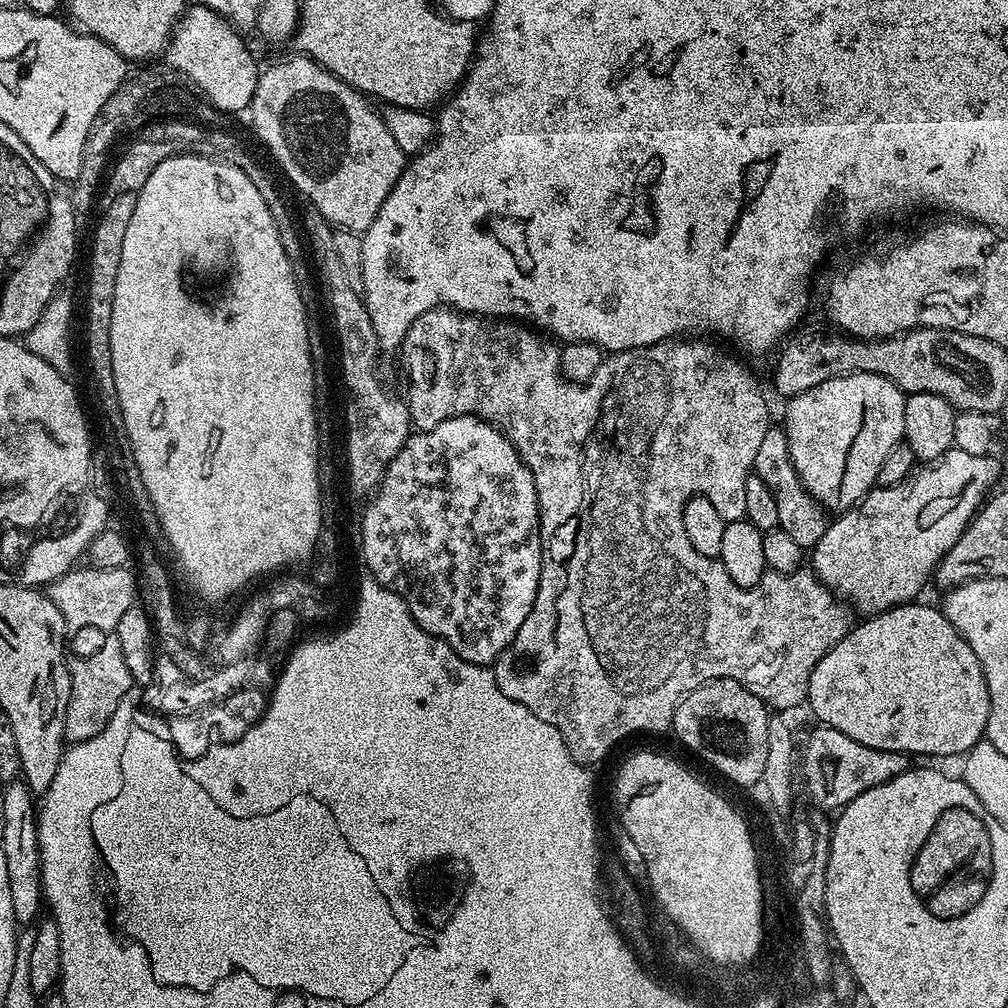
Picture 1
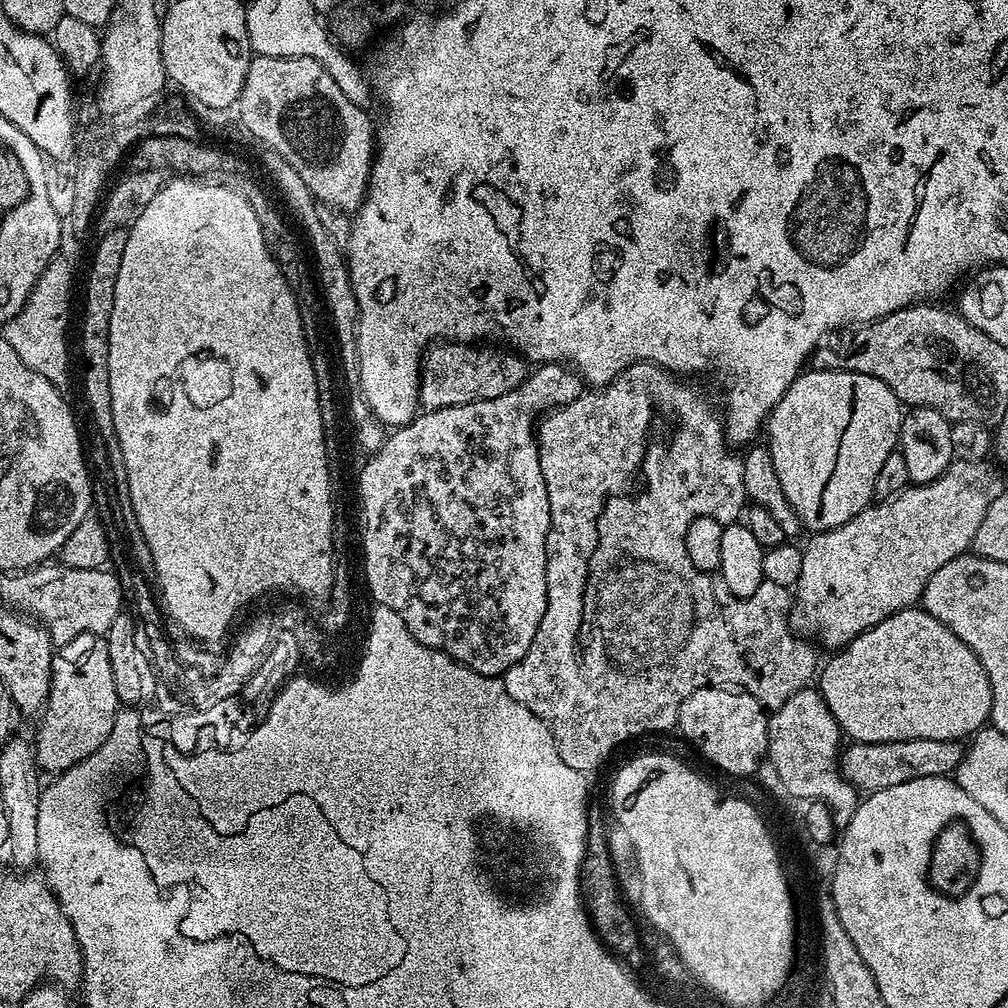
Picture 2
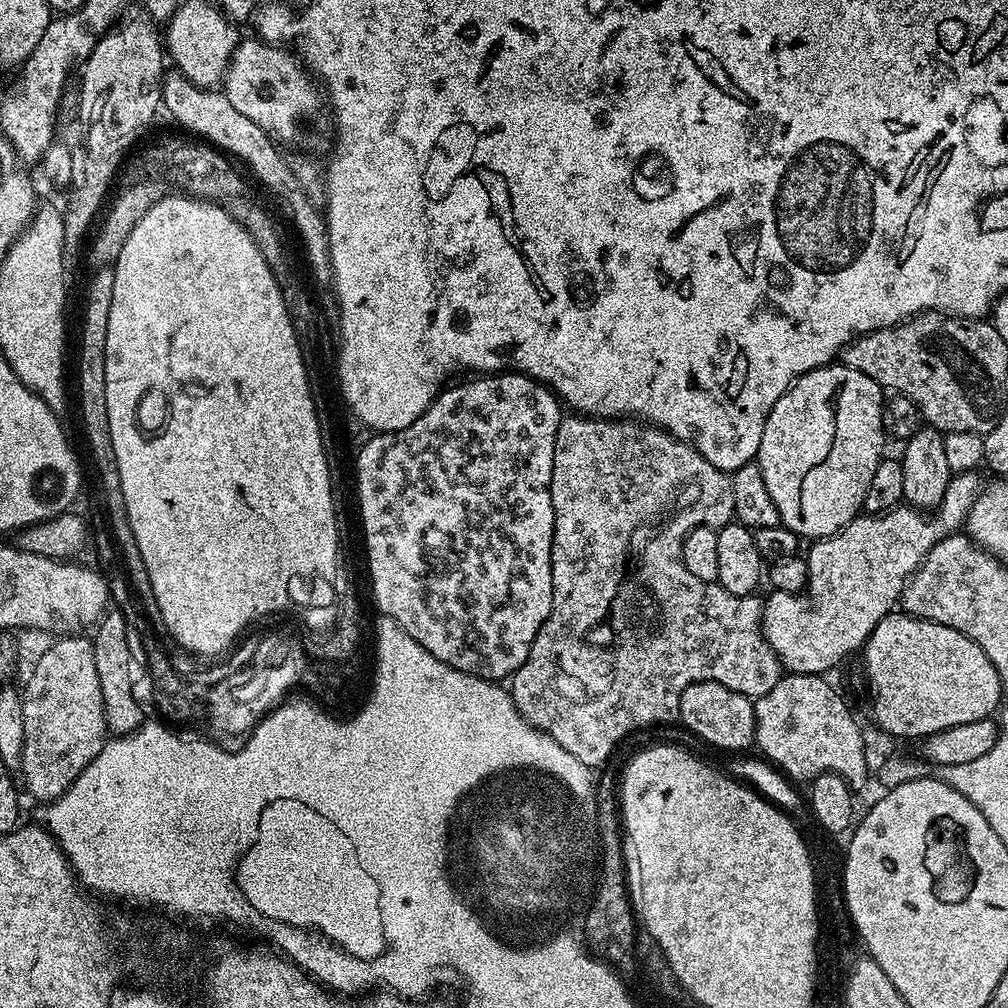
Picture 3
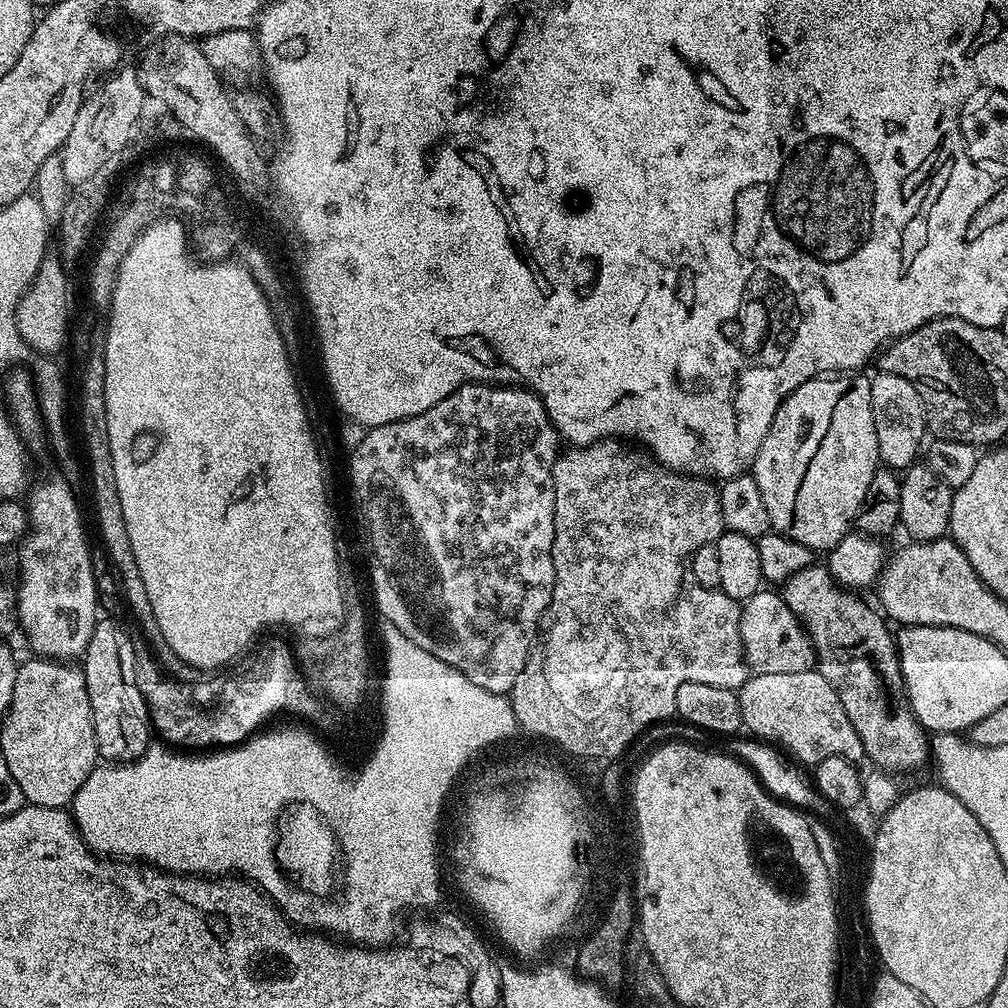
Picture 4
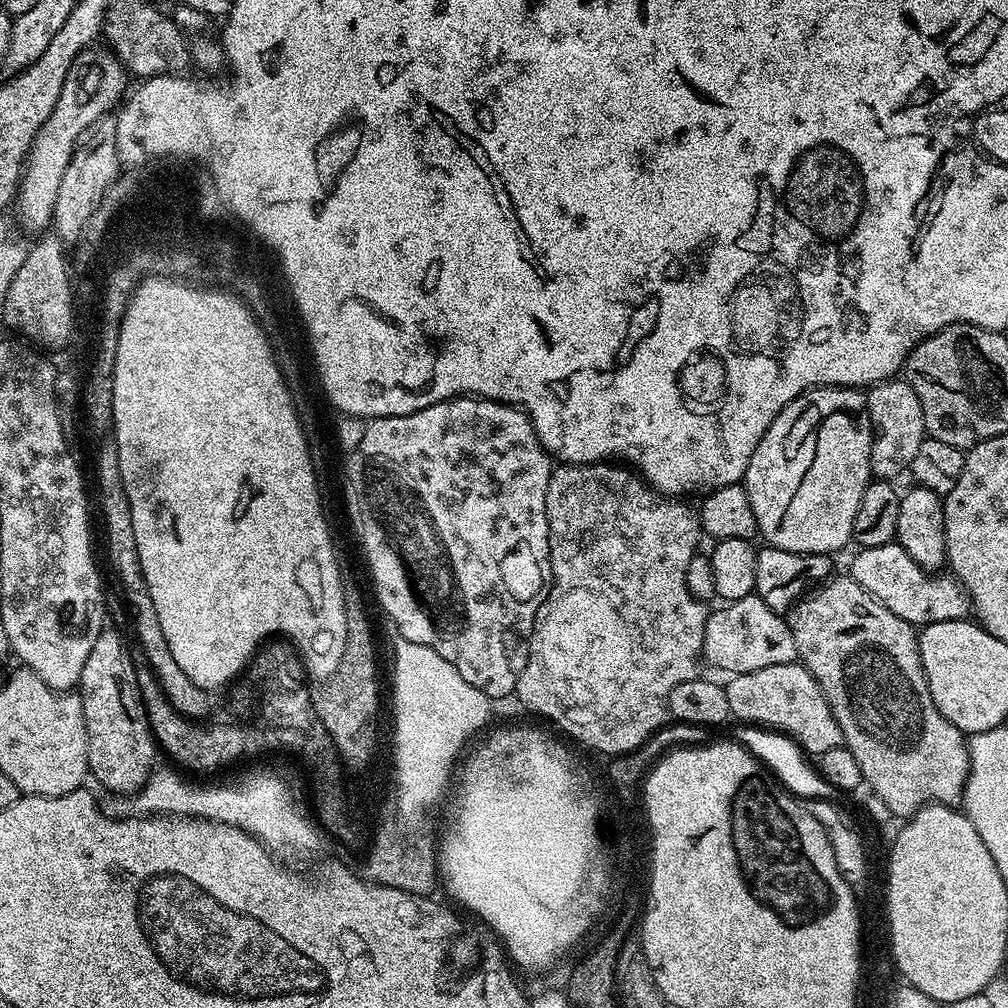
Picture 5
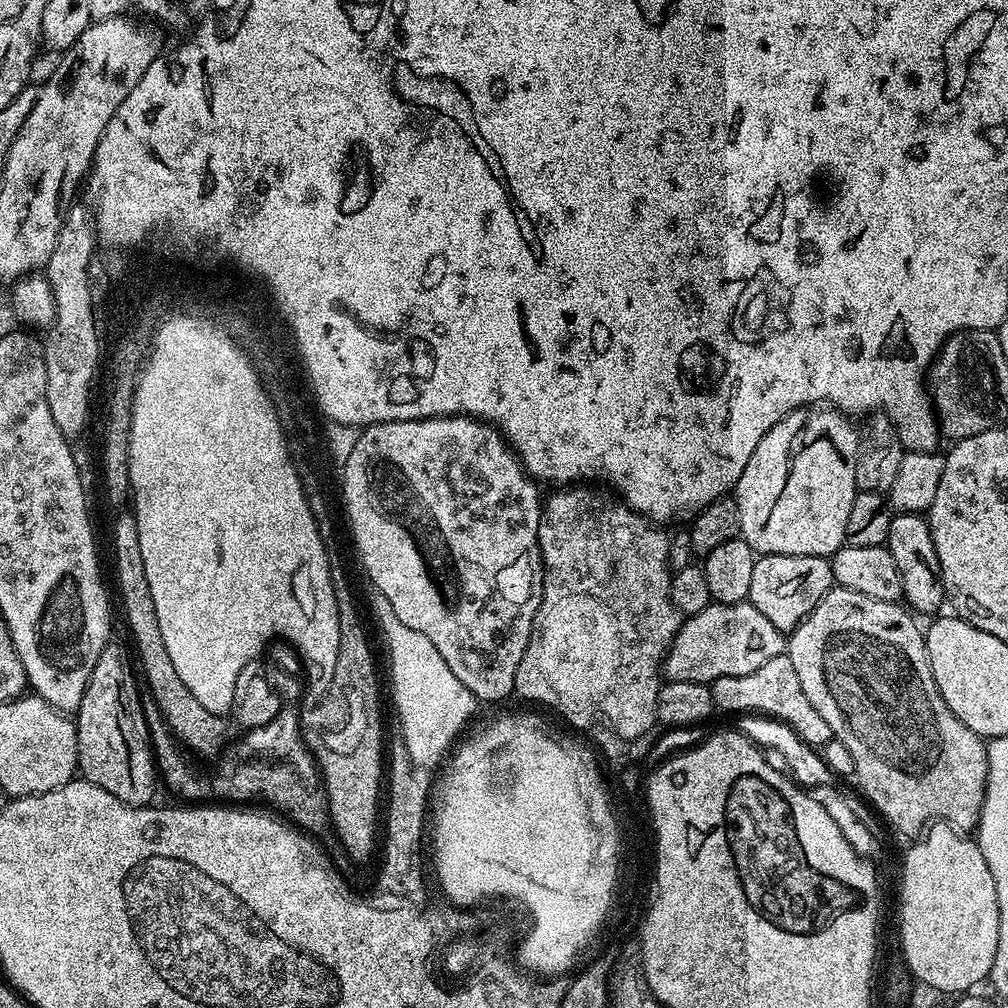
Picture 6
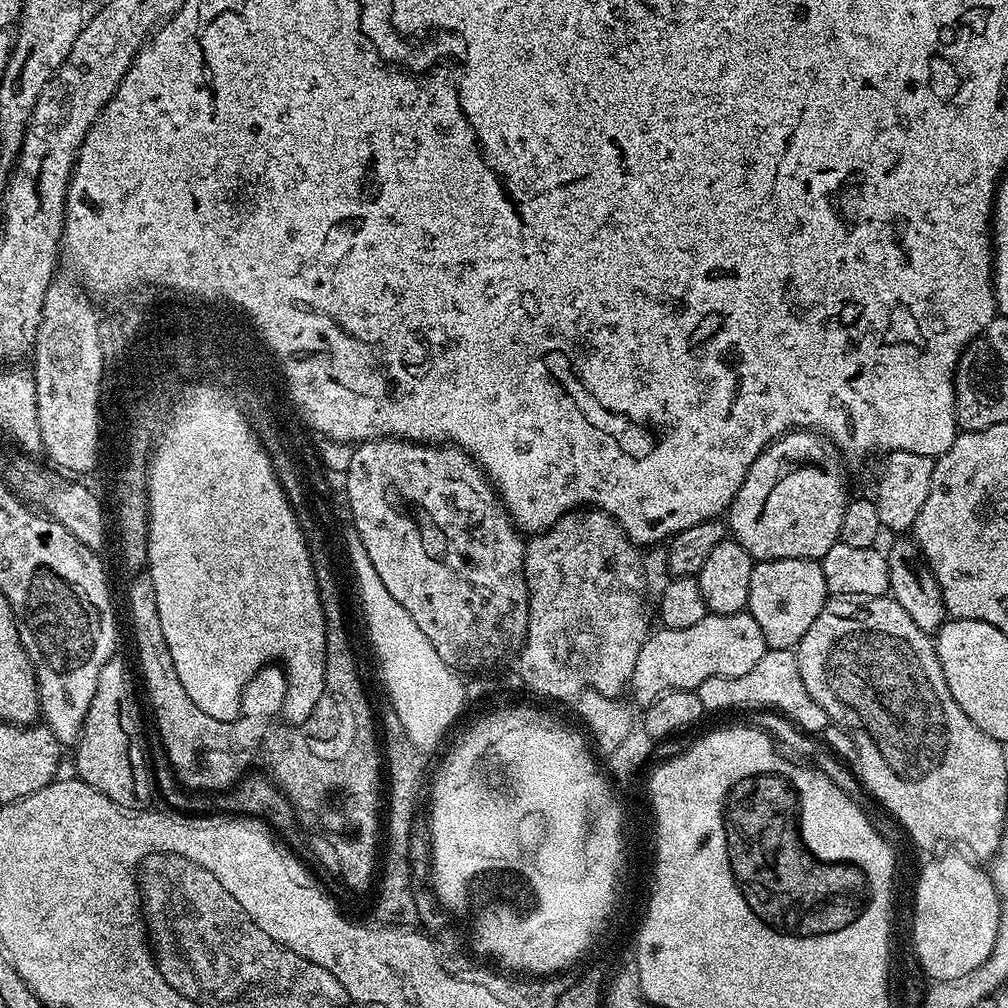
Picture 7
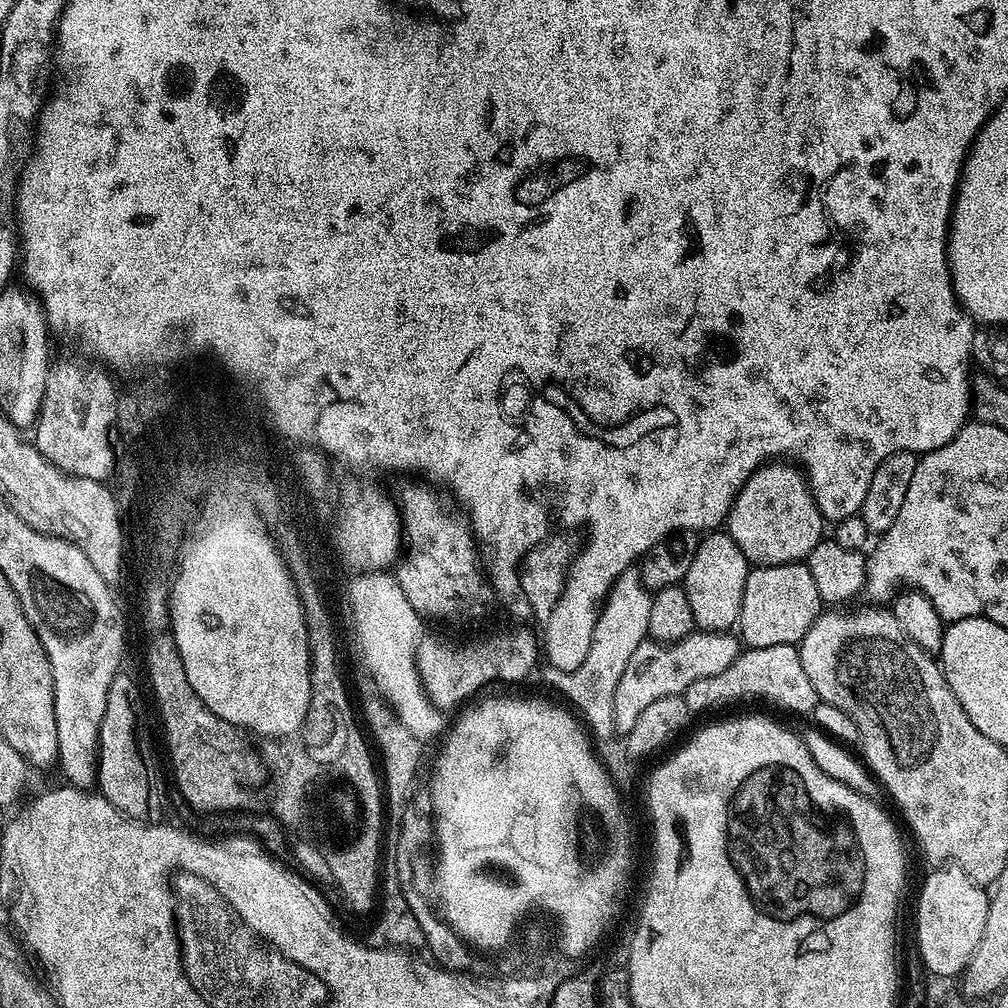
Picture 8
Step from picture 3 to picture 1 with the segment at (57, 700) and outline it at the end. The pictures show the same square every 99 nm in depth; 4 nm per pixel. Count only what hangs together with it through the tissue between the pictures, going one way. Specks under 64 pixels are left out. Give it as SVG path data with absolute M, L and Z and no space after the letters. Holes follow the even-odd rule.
M80 630L73 640L66 644L68 669L70 670L70 702L66 706L64 738L69 745L81 744L94 734L98 734L110 722L114 710L125 703L127 694L134 688L130 670L126 667L126 658L122 658L122 642L115 634Z

